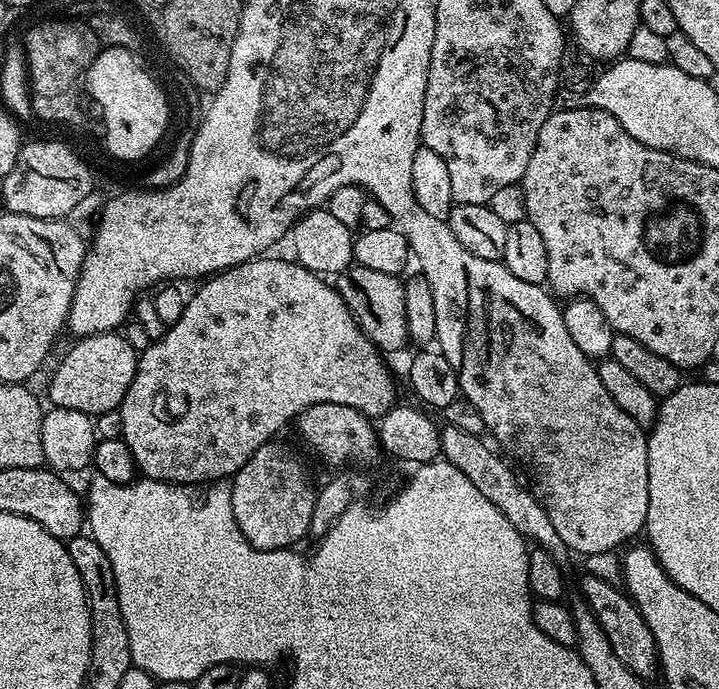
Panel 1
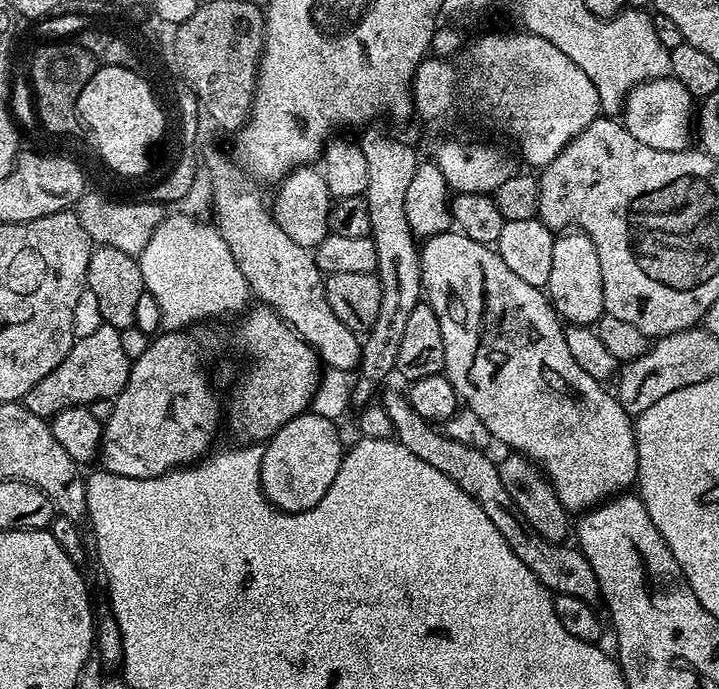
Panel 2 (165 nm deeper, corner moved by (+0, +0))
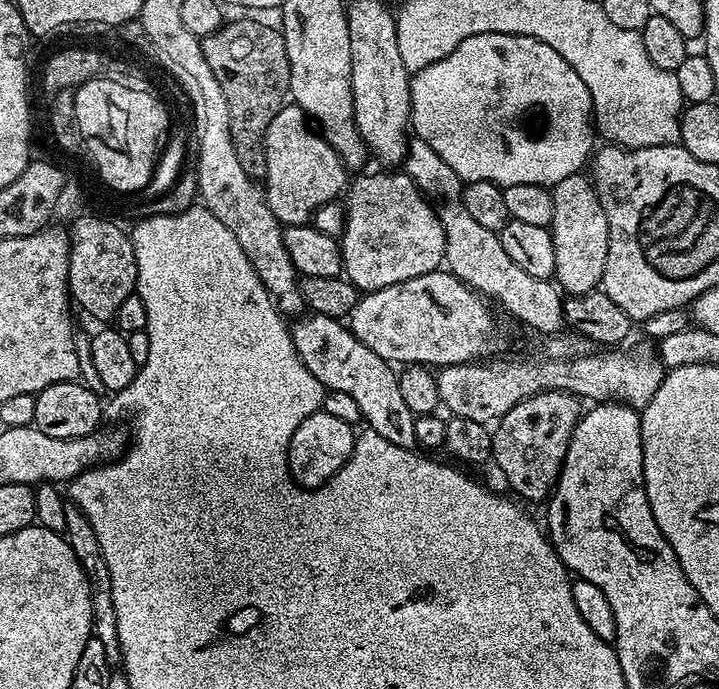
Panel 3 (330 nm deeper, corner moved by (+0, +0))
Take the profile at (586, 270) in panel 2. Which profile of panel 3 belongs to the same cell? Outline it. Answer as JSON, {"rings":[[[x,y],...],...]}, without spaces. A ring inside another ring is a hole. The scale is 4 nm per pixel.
{"rings":[[[583,171],[551,186],[554,218],[550,225],[554,242],[555,283],[568,296],[581,296],[601,287],[608,253],[608,223],[600,205],[596,185]]]}

